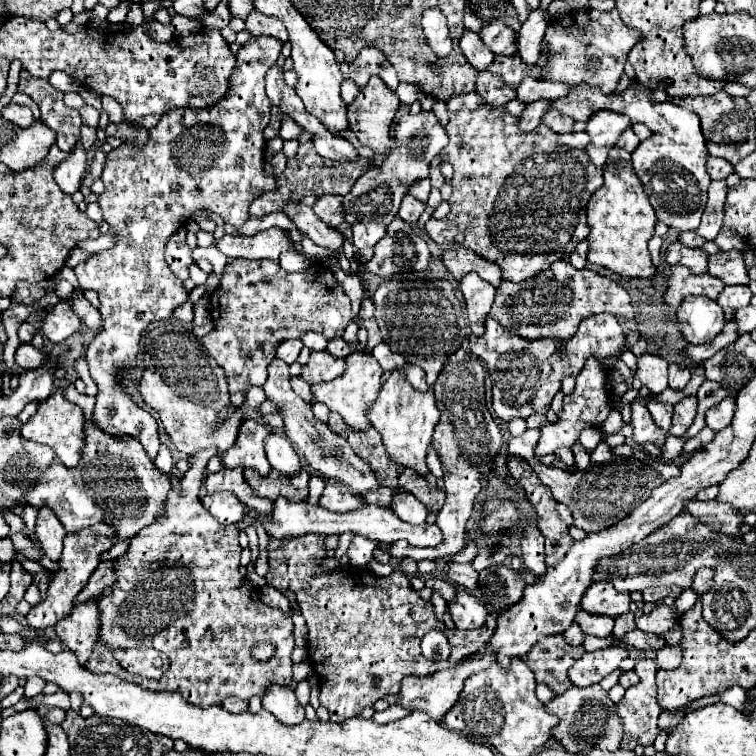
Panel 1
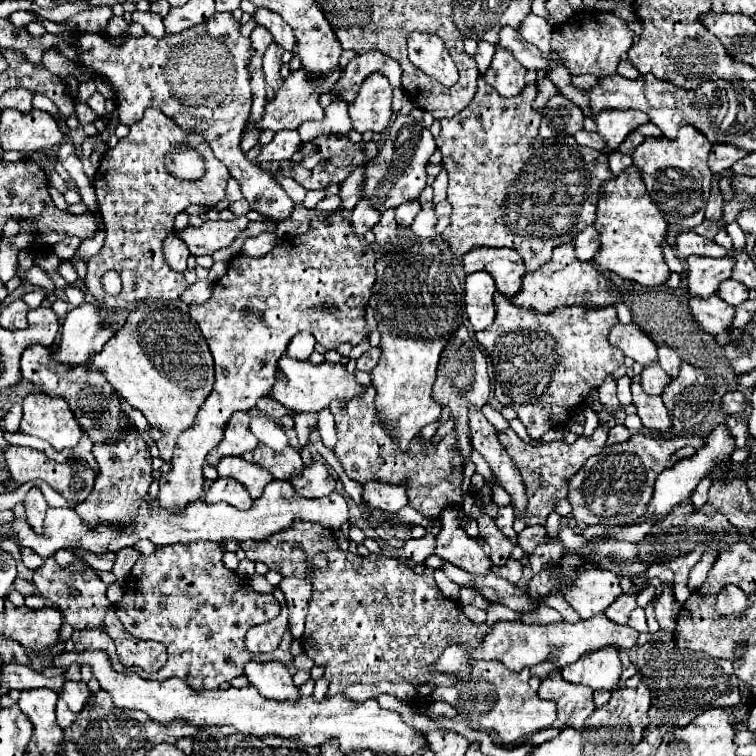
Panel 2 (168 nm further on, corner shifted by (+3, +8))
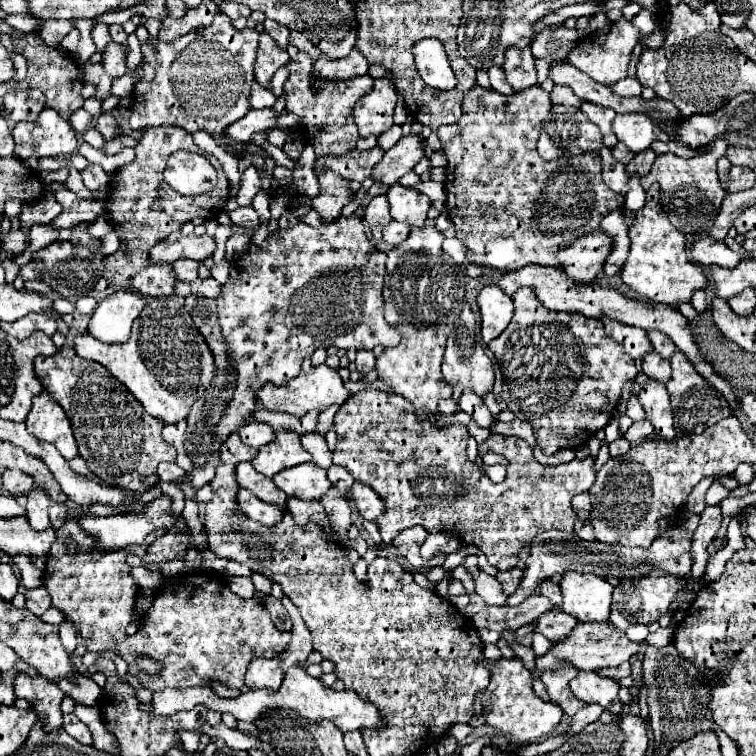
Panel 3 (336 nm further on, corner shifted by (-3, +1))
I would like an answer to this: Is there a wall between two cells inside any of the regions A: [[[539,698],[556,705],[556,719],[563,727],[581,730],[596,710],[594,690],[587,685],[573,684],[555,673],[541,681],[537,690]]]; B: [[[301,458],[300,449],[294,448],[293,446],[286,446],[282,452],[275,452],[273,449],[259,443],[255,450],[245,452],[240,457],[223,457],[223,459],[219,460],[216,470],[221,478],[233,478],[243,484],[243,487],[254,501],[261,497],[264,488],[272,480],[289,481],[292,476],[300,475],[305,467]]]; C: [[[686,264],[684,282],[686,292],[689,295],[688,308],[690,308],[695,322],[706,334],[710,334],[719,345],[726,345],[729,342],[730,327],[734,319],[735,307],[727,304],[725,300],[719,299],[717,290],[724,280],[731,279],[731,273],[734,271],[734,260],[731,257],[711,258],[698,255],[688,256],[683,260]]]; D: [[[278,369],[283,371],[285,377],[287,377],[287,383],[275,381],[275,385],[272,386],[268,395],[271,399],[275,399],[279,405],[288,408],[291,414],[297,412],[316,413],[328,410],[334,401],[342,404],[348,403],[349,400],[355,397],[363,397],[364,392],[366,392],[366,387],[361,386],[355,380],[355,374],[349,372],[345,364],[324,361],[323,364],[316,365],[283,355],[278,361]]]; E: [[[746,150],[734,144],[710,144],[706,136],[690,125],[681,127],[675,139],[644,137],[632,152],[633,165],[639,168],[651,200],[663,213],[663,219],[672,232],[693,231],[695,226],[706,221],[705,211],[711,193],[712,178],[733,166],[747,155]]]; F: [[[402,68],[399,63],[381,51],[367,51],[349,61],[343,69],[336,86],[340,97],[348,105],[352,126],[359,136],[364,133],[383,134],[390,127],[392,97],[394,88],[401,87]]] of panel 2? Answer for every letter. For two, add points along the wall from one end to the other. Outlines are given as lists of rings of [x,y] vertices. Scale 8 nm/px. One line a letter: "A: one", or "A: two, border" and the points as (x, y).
A: one
B: two, border (240, 456), (251, 463), (257, 463), (263, 467), (274, 479)
C: two, border (716, 293), (705, 296), (692, 295), (689, 297)
D: one
E: two, border (712, 145), (707, 157), (707, 165), (715, 175)
F: two, border (393, 89), (386, 78), (378, 71), (375, 71), (360, 84), (358, 92), (347, 104)

